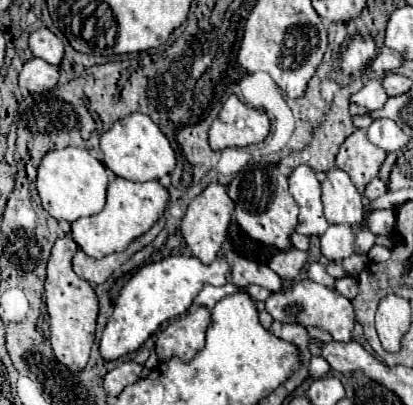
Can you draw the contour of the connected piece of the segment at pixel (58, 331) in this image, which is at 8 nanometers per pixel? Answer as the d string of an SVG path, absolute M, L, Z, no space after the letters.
M65 235L55 241L49 263L47 263L47 281L45 281L45 303L51 315L51 345L55 357L69 369L77 371L83 369L89 361L91 345L95 341L95 325L99 313L99 301L93 287L75 275L71 267L71 259L77 251L77 243L71 235Z

